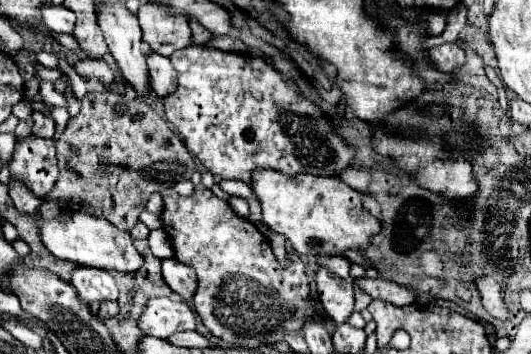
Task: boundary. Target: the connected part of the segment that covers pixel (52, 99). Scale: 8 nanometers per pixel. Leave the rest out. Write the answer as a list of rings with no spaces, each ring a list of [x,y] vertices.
[[[43,81],[41,89],[39,89],[39,97],[47,103],[47,105],[61,105],[65,107],[65,97],[63,93],[59,93],[51,81]]]

